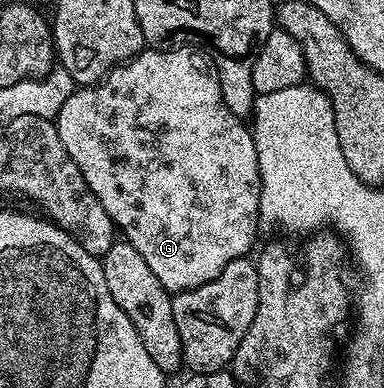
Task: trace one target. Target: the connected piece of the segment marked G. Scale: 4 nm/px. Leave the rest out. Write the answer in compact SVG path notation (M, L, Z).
M193 49L142 50L140 55L129 62L113 68L100 83L85 85L74 90L73 95L67 97L67 101L63 101L63 109L59 109L55 122L59 141L63 141L63 149L67 149L71 161L79 165L79 173L83 173L91 193L99 197L99 205L107 209L114 228L120 234L122 231L125 234L122 236L127 242L135 245L139 253L143 253L143 259L147 261L147 265L151 265L151 273L159 277L161 284L170 293L203 285L216 277L231 261L244 259L250 254L253 238L257 239L259 235L258 211L261 208L261 170L257 160L257 146L253 140L252 130L246 124L245 127L241 124L244 123L242 116L231 113L231 109L227 109L221 87L217 83L217 76L211 70L204 54Z

